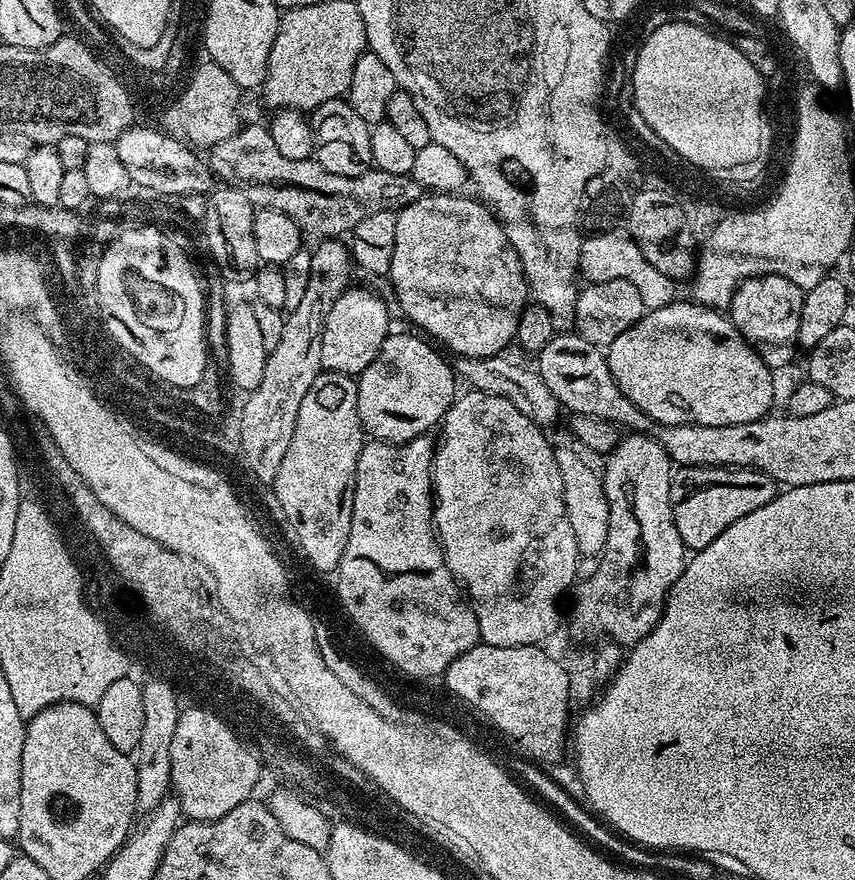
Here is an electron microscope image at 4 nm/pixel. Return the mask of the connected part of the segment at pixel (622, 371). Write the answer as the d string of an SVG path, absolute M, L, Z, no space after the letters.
M688 298L679 300L645 311L640 320L606 348L610 374L614 374L614 382L618 382L622 394L626 394L626 398L630 398L634 406L657 425L734 426L764 419L773 411L772 399L776 396L776 388L772 385L773 369L758 358L723 311Z

